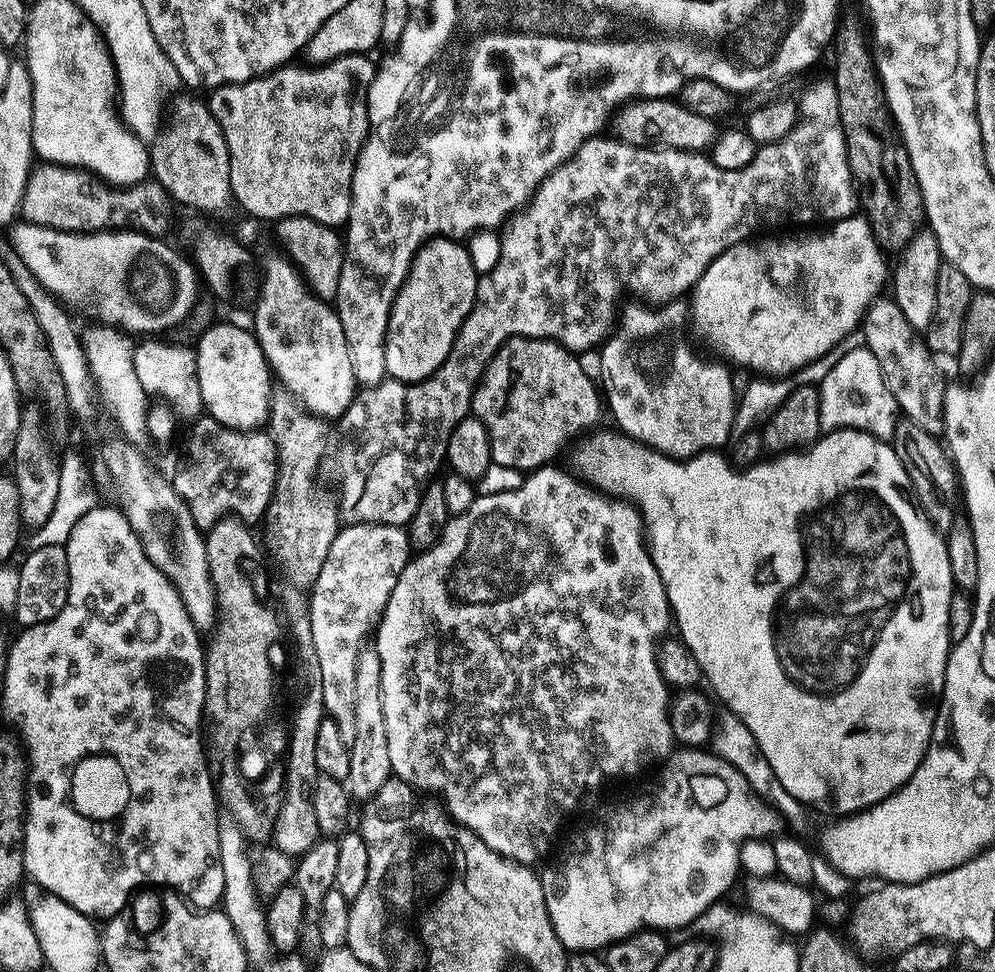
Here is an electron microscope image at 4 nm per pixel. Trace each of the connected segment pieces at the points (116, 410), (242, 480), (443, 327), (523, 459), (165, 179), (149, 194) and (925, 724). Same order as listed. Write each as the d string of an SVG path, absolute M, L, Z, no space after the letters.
M92 322L87 326L89 328L79 329L80 341L88 359L90 374L96 379L99 399L106 408L108 403L109 410L120 420L132 420L135 416L143 417L150 407L150 396L142 390L138 374L134 374L133 337L119 328L109 327L108 324Z
M207 414L199 417L191 428L186 456L172 474L172 481L195 524L206 532L227 514L238 516L245 522L263 517L272 502L276 485L276 447L271 435L264 430L227 428Z
M438 236L416 252L404 285L392 303L386 330L386 370L394 380L416 384L434 375L446 362L456 341L456 331L476 301L478 273L461 241Z
M515 336L510 338L500 347L498 351L492 355L492 360L484 367L484 373L480 376L480 381L476 383L476 389L472 395L472 411L471 415L482 422L482 426L486 426L486 434L490 442L490 454L492 455L493 464L498 466L513 467L523 474L527 474L537 468L542 468L553 463L552 460L575 436L583 437L585 434L591 433L597 427L596 424L600 420L600 408L602 412L602 392L598 387L597 381L586 376L579 365L577 353L569 352L568 349L557 344L555 340L543 339L539 340L533 336Z
M207 107L192 108L150 152L150 172L169 197L196 212L224 212L233 207L230 190L230 154L218 122Z
M44 162L28 180L22 216L27 223L56 228L60 232L107 232L129 228L159 237L168 224L167 214L160 209L166 196L159 187L148 187L113 189L97 182L89 172Z
M841 428L825 431L819 440L803 450L776 454L768 458L772 460L761 458L756 463L737 466L720 450L673 458L653 452L648 445L619 430L600 431L593 431L576 452L579 475L602 492L628 499L639 508L644 517L648 550L664 583L674 628L680 631L677 632L679 639L683 640L690 654L698 658L703 679L706 684L708 680L707 687L714 693L715 699L721 705L724 703L727 711L737 716L746 730L754 734L754 742L758 742L758 750L762 750L766 762L770 762L774 778L778 778L778 782L782 782L786 791L801 804L809 809L821 808L824 812L833 812L836 818L863 812L893 796L911 778L914 770L918 770L930 746L936 711L940 708L940 696L944 692L944 675L950 651L947 626L954 585L945 537L932 529L932 523L920 511L912 494L910 478L891 443L874 438L869 432L860 432L857 428Z

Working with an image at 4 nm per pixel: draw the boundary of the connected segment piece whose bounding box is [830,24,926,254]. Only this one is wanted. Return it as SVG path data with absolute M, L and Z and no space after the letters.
M854 25L843 28L834 36L836 65L830 79L838 94L838 114L846 138L846 154L858 208L881 249L888 254L900 254L925 223L924 199L914 166L910 166L910 154L906 154L906 146L892 121L892 111L888 109L884 88L876 74L869 43Z

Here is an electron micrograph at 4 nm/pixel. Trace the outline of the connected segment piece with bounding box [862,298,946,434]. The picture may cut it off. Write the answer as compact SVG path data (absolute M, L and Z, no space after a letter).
M891 298L874 299L864 311L862 329L865 334L864 347L874 354L874 358L878 358L882 378L886 378L890 394L894 394L897 409L907 419L922 426L922 430L933 434L943 433L945 381L940 381L940 372L935 364L937 361L933 353L928 351L927 343L920 341L919 344L916 341L919 339L906 322L902 310L898 310L896 301Z

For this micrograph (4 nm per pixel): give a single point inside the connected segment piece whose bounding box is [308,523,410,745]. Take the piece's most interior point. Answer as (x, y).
(347, 600)

